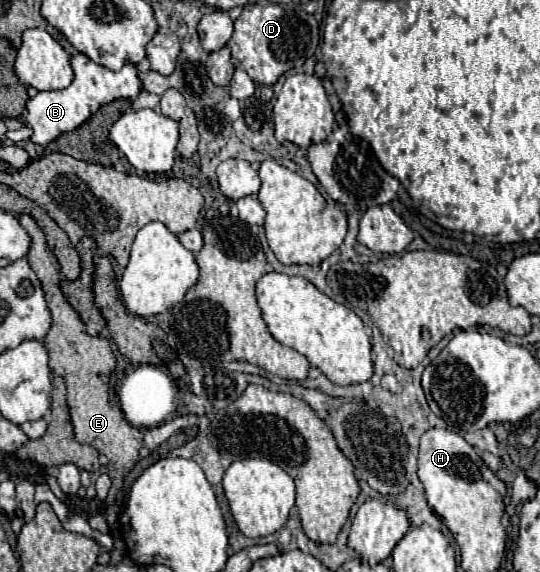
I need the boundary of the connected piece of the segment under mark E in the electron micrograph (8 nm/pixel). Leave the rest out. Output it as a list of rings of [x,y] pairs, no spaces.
[[[20,215],[20,225],[28,231],[32,239],[32,247],[26,255],[30,267],[36,271],[38,279],[42,281],[48,309],[52,313],[52,327],[48,335],[44,337],[44,345],[48,345],[48,355],[50,355],[50,367],[54,373],[62,375],[68,387],[68,407],[70,407],[70,417],[76,433],[76,441],[86,443],[94,447],[98,453],[106,455],[110,459],[108,463],[108,475],[112,479],[112,489],[106,499],[105,517],[111,530],[118,529],[121,509],[114,503],[116,491],[124,483],[124,475],[136,465],[140,459],[140,449],[143,447],[143,437],[138,428],[131,425],[124,419],[124,413],[120,407],[110,405],[110,375],[116,369],[114,363],[114,353],[110,349],[108,339],[102,341],[100,337],[92,337],[86,333],[86,327],[78,313],[70,307],[66,297],[60,291],[60,265],[54,253],[48,249],[46,239],[42,229],[36,225],[36,221],[30,215]]]

